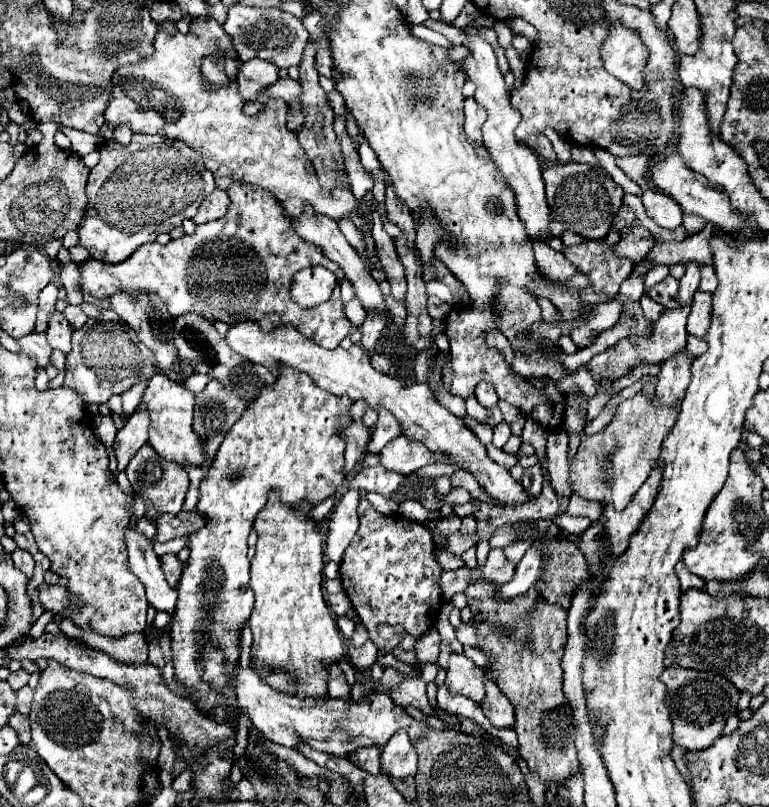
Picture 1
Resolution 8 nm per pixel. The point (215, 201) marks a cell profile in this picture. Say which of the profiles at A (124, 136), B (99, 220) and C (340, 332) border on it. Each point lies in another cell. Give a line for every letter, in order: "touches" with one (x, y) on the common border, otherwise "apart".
A: apart
B: touches (201, 203)
C: touches (220, 217)

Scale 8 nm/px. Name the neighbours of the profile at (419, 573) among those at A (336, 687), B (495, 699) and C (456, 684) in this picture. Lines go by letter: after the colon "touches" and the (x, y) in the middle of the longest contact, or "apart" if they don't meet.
A: apart
B: apart
C: apart

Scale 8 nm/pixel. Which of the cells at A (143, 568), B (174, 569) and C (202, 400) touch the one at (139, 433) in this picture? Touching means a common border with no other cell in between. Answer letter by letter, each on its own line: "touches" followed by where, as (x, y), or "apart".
A: apart
B: apart
C: apart

